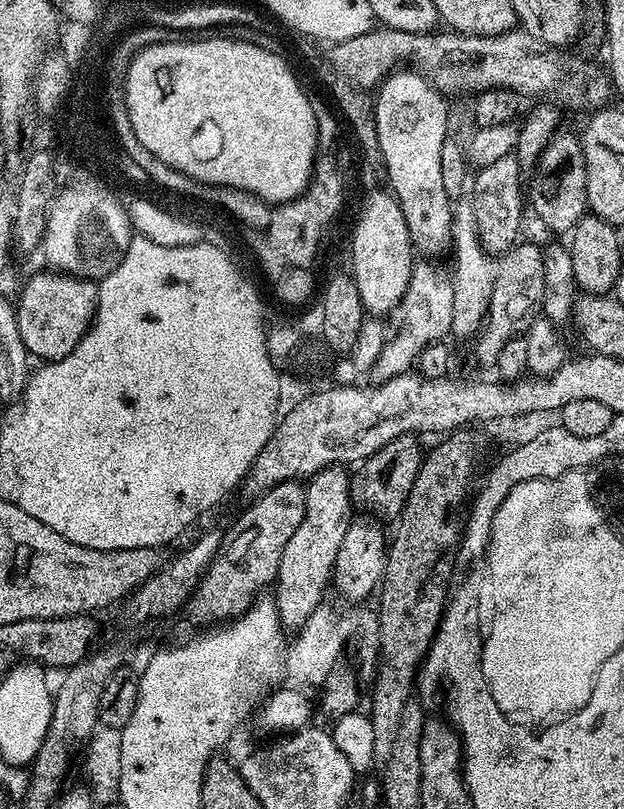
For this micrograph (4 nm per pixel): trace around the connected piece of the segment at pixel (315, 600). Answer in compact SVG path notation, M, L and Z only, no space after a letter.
M340 466L322 469L322 471L314 473L313 476L309 476L304 484L306 514L302 518L298 530L294 530L290 542L286 542L286 550L282 550L282 562L278 565L278 574L274 581L276 609L285 629L296 630L306 623L325 599L323 598L324 591L329 591L334 558L338 556L338 549L342 546L342 538L346 538L346 530L352 525L354 519L350 476L349 473L346 474L343 471L347 472Z

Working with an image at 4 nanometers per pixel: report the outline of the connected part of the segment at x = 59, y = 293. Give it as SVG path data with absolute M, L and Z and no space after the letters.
M51 270L36 272L24 284L18 300L16 317L18 334L26 342L29 353L37 361L61 360L82 342L82 338L96 317L98 284L95 280L81 280L79 276L65 276Z

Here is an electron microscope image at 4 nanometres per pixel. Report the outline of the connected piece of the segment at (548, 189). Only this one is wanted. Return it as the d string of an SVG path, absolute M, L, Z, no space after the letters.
M557 131L531 169L532 184L527 185L526 200L530 212L552 232L571 233L576 223L589 211L586 194L586 160L581 137L572 132Z

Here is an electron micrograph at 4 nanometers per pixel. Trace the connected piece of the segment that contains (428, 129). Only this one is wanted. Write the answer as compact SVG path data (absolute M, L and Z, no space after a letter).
M433 84L429 88L385 88L379 85L374 99L378 146L382 150L384 168L388 171L386 184L400 204L415 251L447 253L452 242L454 207L442 182L441 155L442 142L450 138L449 101Z

